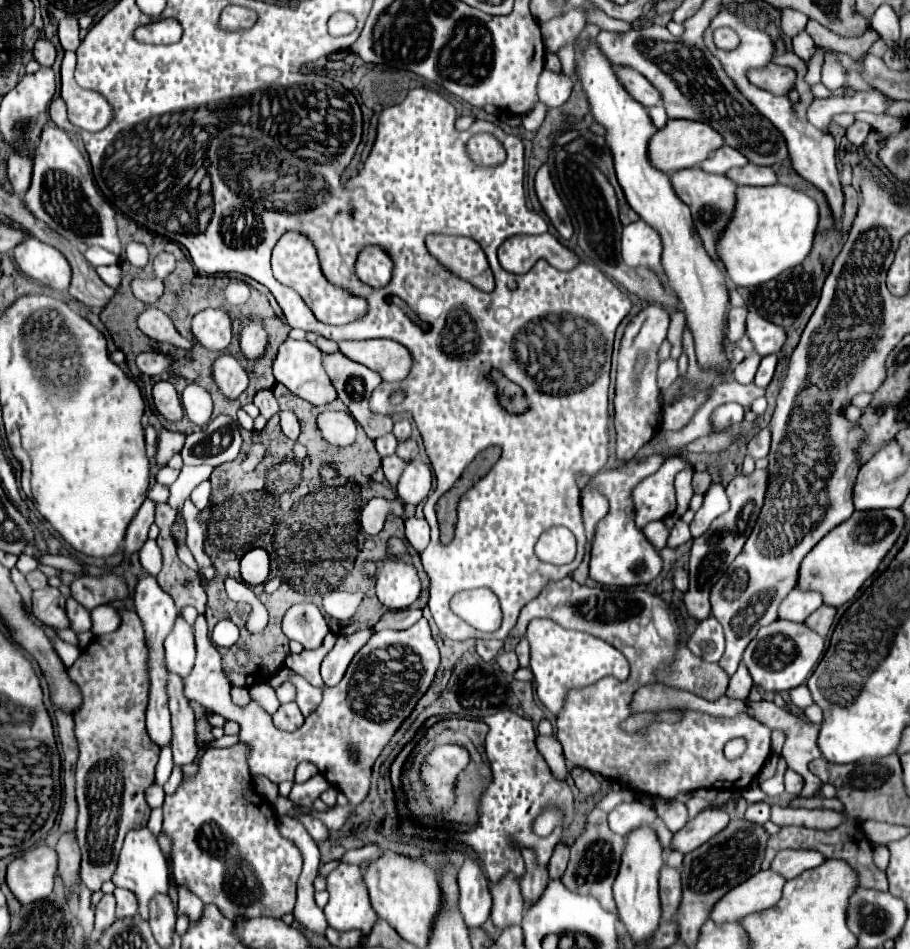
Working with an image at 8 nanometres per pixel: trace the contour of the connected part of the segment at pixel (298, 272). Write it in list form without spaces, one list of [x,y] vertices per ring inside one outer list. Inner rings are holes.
[[[298,233],[282,235],[282,239],[278,241],[278,245],[274,247],[274,253],[272,253],[272,271],[274,271],[274,277],[282,285],[286,285],[286,287],[294,289],[298,295],[302,295],[304,303],[310,307],[310,311],[322,323],[346,325],[366,313],[368,305],[364,299],[352,295],[350,291],[344,291],[342,287],[334,287],[332,283],[326,281],[326,277],[320,271],[318,253],[314,251],[314,245],[304,235],[298,235]]]

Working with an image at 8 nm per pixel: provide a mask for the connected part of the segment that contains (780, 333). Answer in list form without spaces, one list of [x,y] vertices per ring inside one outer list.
[[[748,313],[746,335],[754,343],[756,353],[760,353],[762,357],[778,353],[782,349],[782,345],[786,343],[784,327],[778,327],[778,325],[770,323],[768,319],[756,315],[756,313]]]

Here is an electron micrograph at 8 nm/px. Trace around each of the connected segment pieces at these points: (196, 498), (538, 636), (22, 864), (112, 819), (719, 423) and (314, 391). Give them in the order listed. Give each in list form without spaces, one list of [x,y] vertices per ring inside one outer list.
[[[204,481],[200,483],[194,491],[192,491],[192,503],[202,511],[206,505],[208,505],[208,497],[210,497],[210,481]]]
[[[534,619],[528,625],[526,639],[530,643],[530,669],[534,673],[534,685],[538,677],[538,699],[554,715],[558,715],[558,711],[562,709],[564,695],[570,687],[586,687],[606,675],[614,675],[622,681],[628,677],[626,657],[606,641],[588,633],[566,631],[564,627],[558,627],[558,623],[552,623],[548,619]]]
[[[38,845],[36,849],[30,849],[16,857],[8,865],[6,873],[6,883],[12,895],[22,905],[34,903],[50,895],[54,887],[56,865],[58,865],[56,851],[46,845]]]
[[[118,609],[122,619],[120,627],[112,633],[98,635],[82,649],[78,661],[68,669],[68,675],[80,685],[84,695],[84,703],[80,711],[74,715],[76,721],[76,739],[80,747],[80,757],[76,765],[76,801],[78,801],[78,823],[76,823],[76,839],[82,853],[82,883],[90,891],[100,891],[102,883],[110,879],[114,873],[118,851],[130,827],[146,825],[150,807],[144,799],[146,787],[154,783],[154,769],[158,763],[158,745],[146,733],[146,703],[148,703],[148,673],[146,673],[146,641],[142,621],[136,611]]]
[[[726,403],[720,405],[712,415],[710,415],[710,423],[712,423],[712,431],[722,431],[726,427],[732,427],[734,423],[742,421],[744,417],[744,409],[738,403]]]
[[[286,339],[280,349],[278,349],[278,355],[276,355],[276,361],[274,361],[274,377],[278,383],[286,385],[294,395],[306,399],[308,403],[320,407],[320,405],[328,405],[336,399],[336,391],[322,367],[322,351],[308,343],[306,339],[304,341],[294,341],[294,339]]]

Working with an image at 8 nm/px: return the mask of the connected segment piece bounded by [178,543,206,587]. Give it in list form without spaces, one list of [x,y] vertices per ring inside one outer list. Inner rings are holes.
[[[182,543],[182,545],[178,545],[178,557],[180,557],[180,561],[184,563],[184,565],[188,565],[190,569],[194,569],[194,571],[198,571],[198,575],[200,575],[200,581],[202,581],[202,587],[206,585],[206,579],[204,579],[204,575],[200,573],[200,567],[198,567],[198,563],[194,561],[194,557],[192,557],[192,553],[190,553],[190,549]]]

